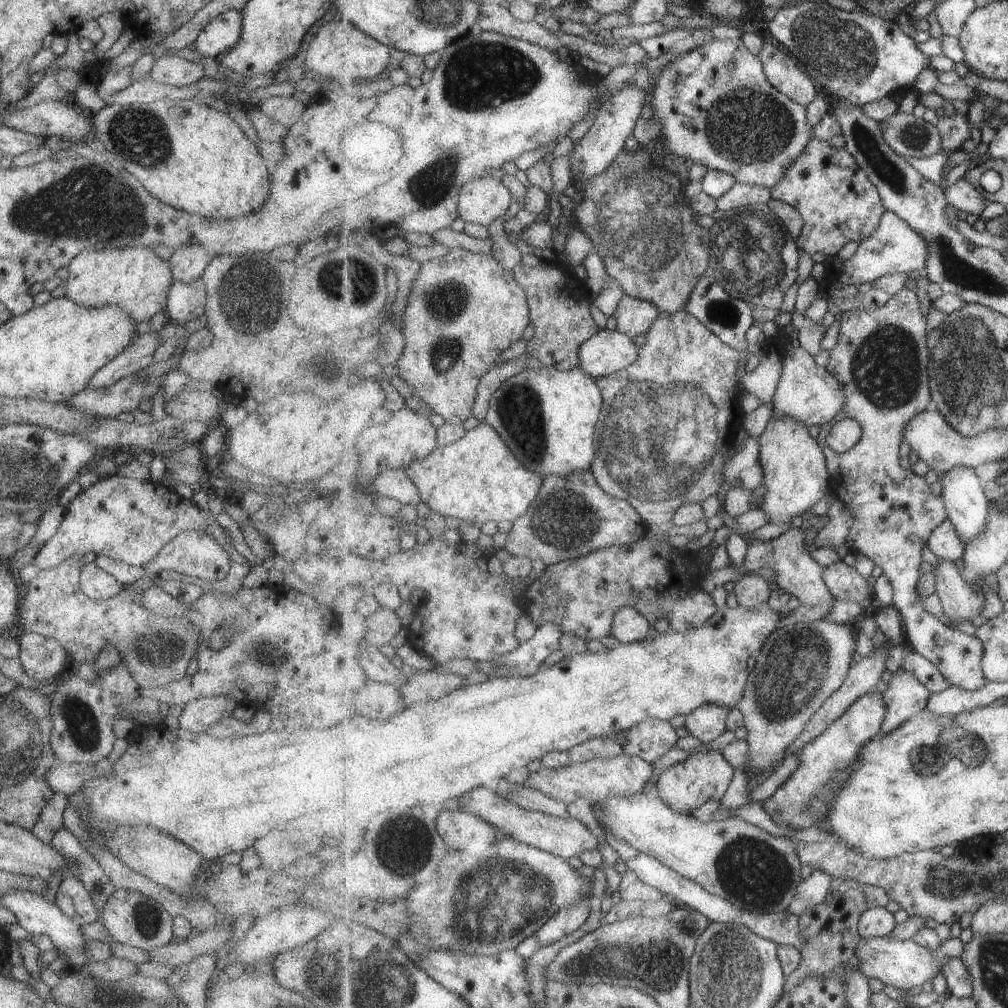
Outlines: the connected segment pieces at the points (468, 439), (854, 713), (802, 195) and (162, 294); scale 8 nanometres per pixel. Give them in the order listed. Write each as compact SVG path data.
M481 423L469 430L458 442L439 446L428 458L417 460L407 471L419 486L421 497L431 510L446 518L475 523L478 527L490 520L497 523L503 520L514 522L525 515L538 498L546 478L542 473L527 467L502 438L501 432L490 423Z
M876 690L863 696L841 719L838 719L824 735L819 736L813 743L810 743L800 752L801 764L798 770L778 789L778 792L766 800L766 812L772 816L774 822L779 826L796 827L800 830L810 826L820 826L825 818L831 813L834 801L838 798L839 792L849 783L854 774L855 766L860 758L862 749L871 743L876 735L880 734L885 726L889 715L889 704L885 695Z
M814 136L804 154L791 166L791 170L775 186L773 198L795 206L805 218L802 236L797 239L802 250L809 254L824 252L826 255L838 257L840 250L855 240L862 244L869 239L880 227L886 211L889 210L880 189L870 178L869 172L861 167L855 155L846 147L836 148L830 141Z
M124 247L121 249L106 249L83 251L70 261L68 266L65 294L70 300L86 308L100 308L108 305L118 305L127 312L135 322L151 319L158 312L166 312L169 288L175 278L171 271L171 262L161 259L153 249L148 247Z

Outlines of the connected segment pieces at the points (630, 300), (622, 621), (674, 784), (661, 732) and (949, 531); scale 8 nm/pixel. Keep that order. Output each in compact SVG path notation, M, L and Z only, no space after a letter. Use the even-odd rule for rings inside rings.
M627 294L616 314L618 328L633 337L640 334L648 336L661 314L662 310L656 303Z
M636 607L621 608L615 618L611 636L621 643L632 643L646 639L652 634L653 623Z
M718 749L715 751L708 750L702 754L696 751L685 761L676 763L673 767L663 772L658 782L658 790L661 798L674 810L694 812L700 806L704 806L706 802L722 800L724 794L728 792L734 776L736 776L735 766L732 766L732 763L723 751Z
M650 717L633 726L624 744L625 753L654 763L678 744L678 730L672 722Z
M950 518L934 531L932 538L928 541L930 549L940 559L960 560L967 549L967 542Z

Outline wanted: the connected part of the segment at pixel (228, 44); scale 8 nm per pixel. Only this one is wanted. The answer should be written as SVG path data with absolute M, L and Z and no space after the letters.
M238 9L224 11L208 22L192 46L205 57L216 59L240 40L242 21L243 13Z

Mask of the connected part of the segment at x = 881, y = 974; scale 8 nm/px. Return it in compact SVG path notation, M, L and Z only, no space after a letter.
M862 937L857 948L857 961L861 962L861 970L870 978L879 978L886 985L891 984L899 989L909 990L928 980L934 980L938 973L943 974L945 964L951 958L965 954L966 943L959 938L946 941L938 951L922 946L916 939L898 940L892 937Z

